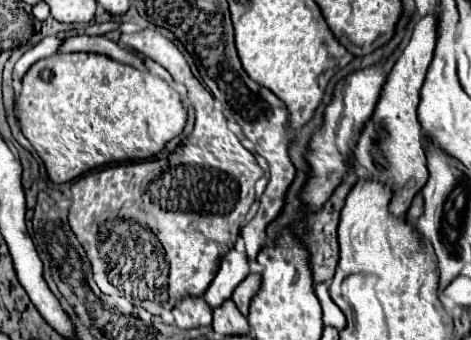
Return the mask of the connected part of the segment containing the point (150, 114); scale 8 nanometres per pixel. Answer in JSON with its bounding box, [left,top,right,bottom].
[17,54,187,184]

